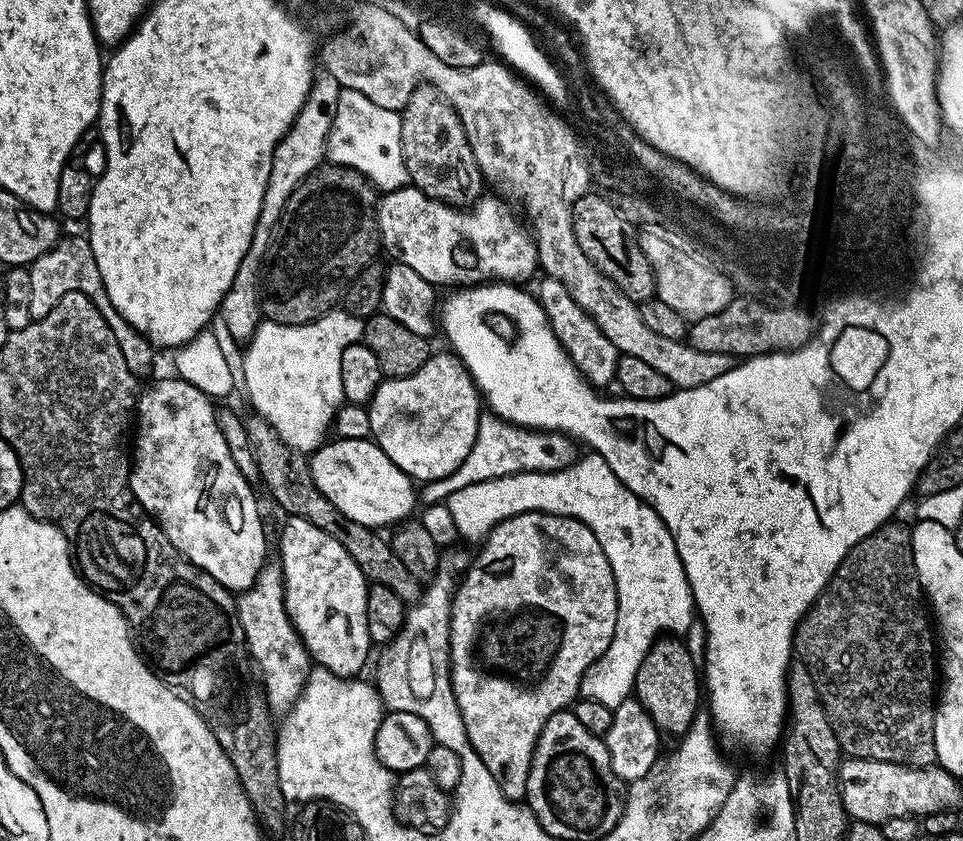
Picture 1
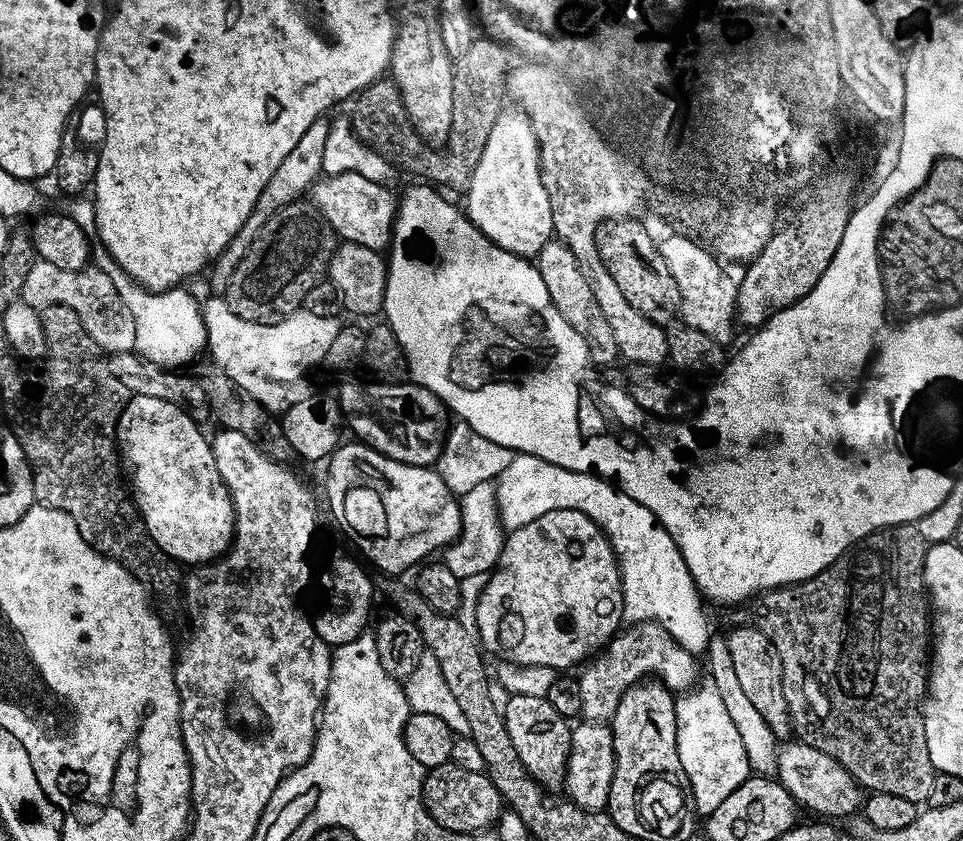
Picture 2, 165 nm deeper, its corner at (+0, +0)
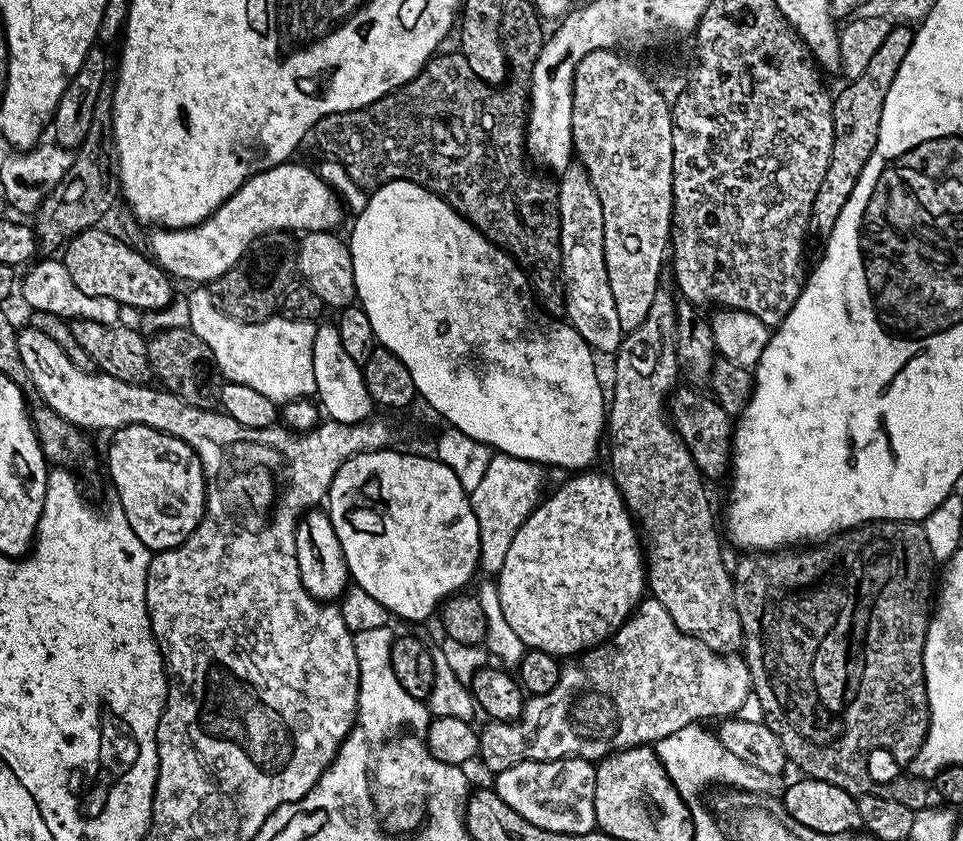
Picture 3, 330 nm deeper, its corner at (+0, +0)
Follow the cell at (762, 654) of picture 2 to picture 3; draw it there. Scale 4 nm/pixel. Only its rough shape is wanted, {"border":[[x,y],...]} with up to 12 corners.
{"border":[[673,289],[614,354],[610,475],[652,536],[651,595],[716,652],[744,639],[716,516],[666,411]]}

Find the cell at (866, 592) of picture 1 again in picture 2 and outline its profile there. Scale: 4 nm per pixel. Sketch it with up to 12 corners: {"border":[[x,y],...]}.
{"border":[[915,523],[759,597],[795,735],[931,781]]}

